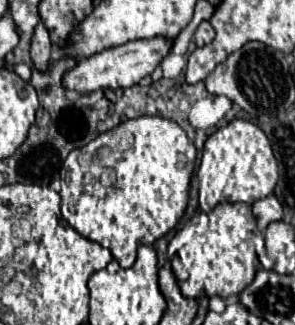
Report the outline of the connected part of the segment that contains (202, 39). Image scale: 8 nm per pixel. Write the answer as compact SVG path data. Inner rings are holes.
M202 21L200 25L198 25L198 29L194 31L194 39L196 39L196 45L198 47L204 47L204 45L208 45L212 39L214 39L214 29L212 29L212 25L208 23L208 21Z

